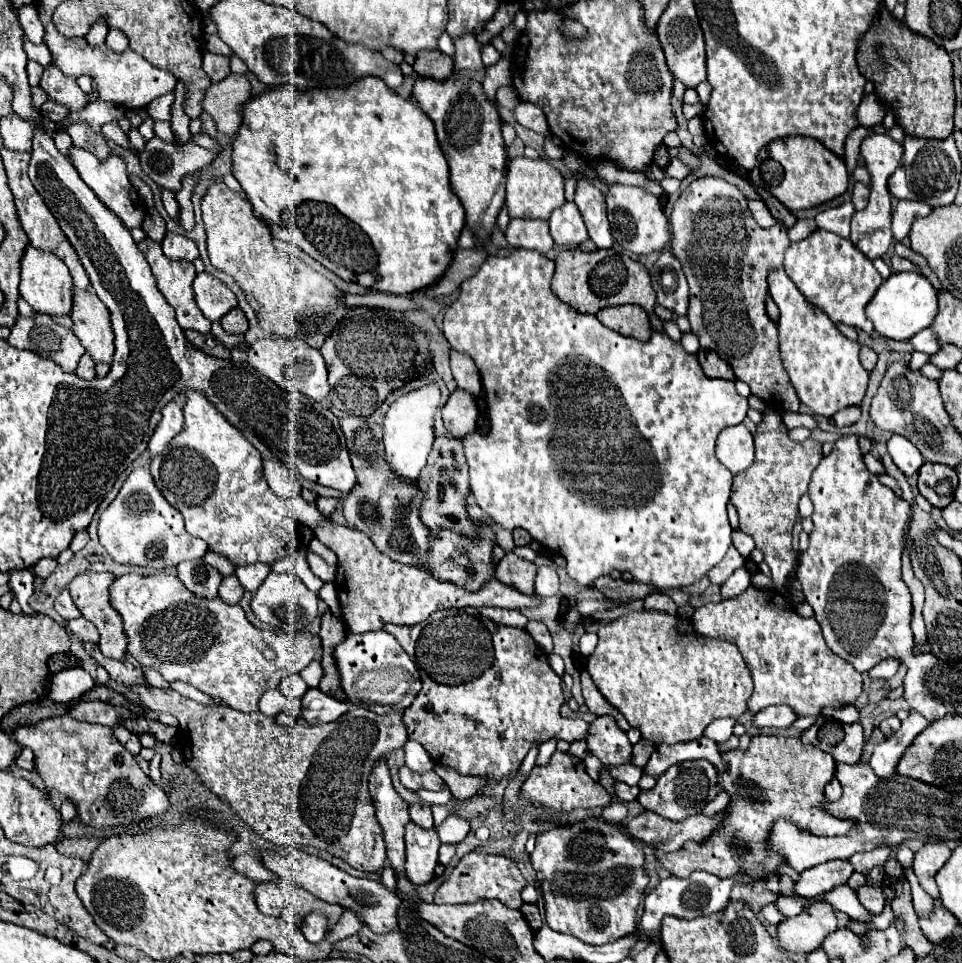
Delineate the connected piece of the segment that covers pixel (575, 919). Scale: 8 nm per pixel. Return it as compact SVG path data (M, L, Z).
M590 817L574 825L544 831L536 837L536 849L530 853L530 863L544 891L546 921L550 929L574 935L588 945L606 945L636 929L636 909L648 885L648 875L644 871L642 849L636 847L620 827L610 825L604 819Z

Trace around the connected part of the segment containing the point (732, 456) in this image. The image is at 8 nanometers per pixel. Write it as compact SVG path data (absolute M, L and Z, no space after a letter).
M742 423L734 427L726 427L718 435L716 457L732 475L746 471L754 461L752 433Z

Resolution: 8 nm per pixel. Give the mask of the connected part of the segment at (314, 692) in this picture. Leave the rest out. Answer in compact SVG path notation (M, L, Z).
M309 688L302 699L302 717L310 725L322 725L336 721L340 715L344 715L350 709L346 701L338 701L319 688Z

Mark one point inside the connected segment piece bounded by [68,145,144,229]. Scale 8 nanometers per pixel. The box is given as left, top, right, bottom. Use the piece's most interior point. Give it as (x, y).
(108, 179)

